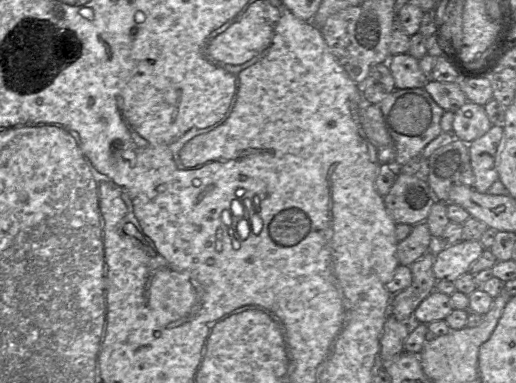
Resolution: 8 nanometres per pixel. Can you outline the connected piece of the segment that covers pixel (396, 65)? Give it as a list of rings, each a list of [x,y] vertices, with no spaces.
[[[409,53],[390,56],[388,65],[396,89],[423,88],[429,81],[419,67],[419,62]]]

